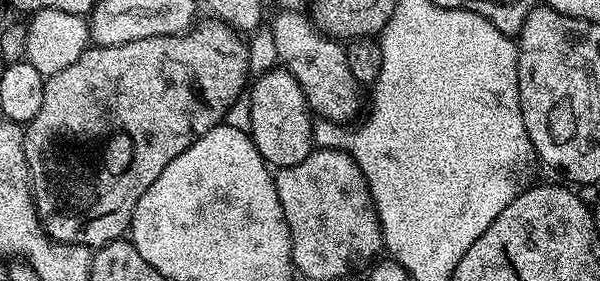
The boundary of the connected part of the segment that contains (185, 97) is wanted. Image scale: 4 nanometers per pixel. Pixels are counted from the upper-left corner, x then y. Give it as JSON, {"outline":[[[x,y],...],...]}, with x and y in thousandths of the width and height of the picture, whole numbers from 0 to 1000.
{"outline":[[[332,71],[305,117],[220,139],[198,160],[147,167],[133,210],[127,210],[127,224],[75,278],[73,359],[67,367],[67,395],[60,395],[40,459],[40,552],[50,609],[57,740],[63,747],[72,815],[88,858],[162,879],[208,847],[227,751],[227,722],[233,694],[247,680],[243,651],[227,651],[227,673],[210,673],[210,708],[203,708],[203,722],[177,701],[150,722],[150,701],[140,701],[143,673],[130,665],[130,601],[123,601],[130,552],[140,537],[137,516],[157,516],[163,552],[173,552],[173,516],[280,516],[287,552],[300,552],[313,537],[330,488],[353,466],[353,452],[372,441],[375,416],[370,413],[388,381],[403,313],[405,331],[412,313],[417,174],[398,107],[375,75],[348,71]]]}

